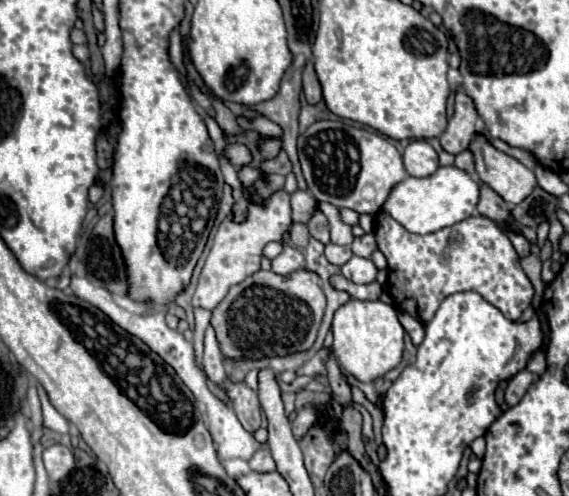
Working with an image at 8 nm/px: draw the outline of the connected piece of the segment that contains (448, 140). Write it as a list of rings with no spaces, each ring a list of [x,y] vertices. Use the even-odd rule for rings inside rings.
[[[456,93],[456,105],[454,115],[448,121],[446,131],[440,137],[440,145],[444,151],[458,155],[468,149],[468,143],[472,141],[478,127],[478,113],[474,109],[474,103],[468,95]]]

